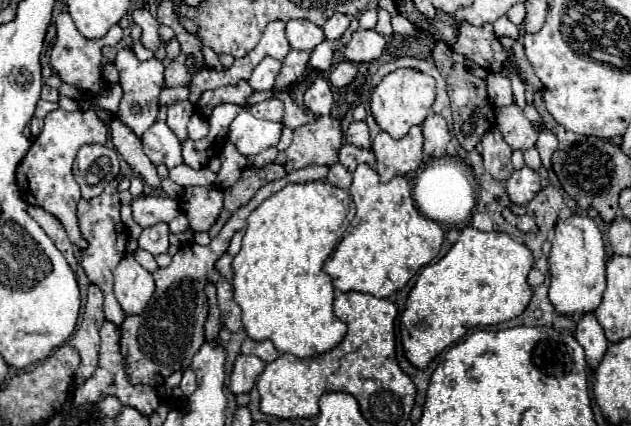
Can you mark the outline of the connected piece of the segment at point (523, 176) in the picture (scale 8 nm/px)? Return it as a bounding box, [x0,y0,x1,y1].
[506,167,540,205]

